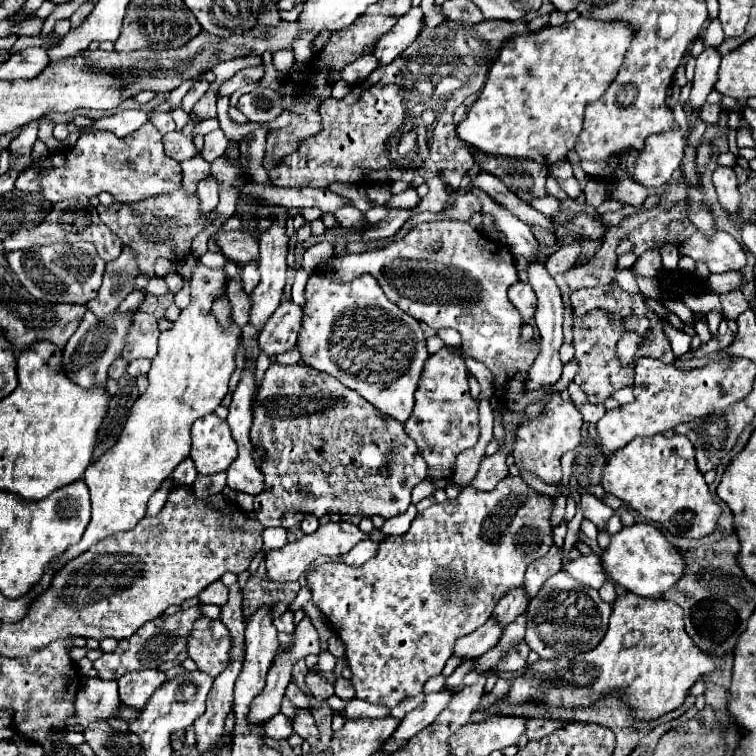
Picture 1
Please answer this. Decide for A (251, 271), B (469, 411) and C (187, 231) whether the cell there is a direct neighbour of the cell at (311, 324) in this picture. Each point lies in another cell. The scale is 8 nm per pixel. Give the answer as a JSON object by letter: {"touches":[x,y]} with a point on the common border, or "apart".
{"A":"apart","B":{"touches":[417,388]},"C":"apart"}

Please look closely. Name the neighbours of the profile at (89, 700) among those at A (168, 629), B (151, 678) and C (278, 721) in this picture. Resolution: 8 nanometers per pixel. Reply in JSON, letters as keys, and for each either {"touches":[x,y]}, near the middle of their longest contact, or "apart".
{"A":{"touches":[106,679]},"B":{"touches":[118,691]},"C":"apart"}

